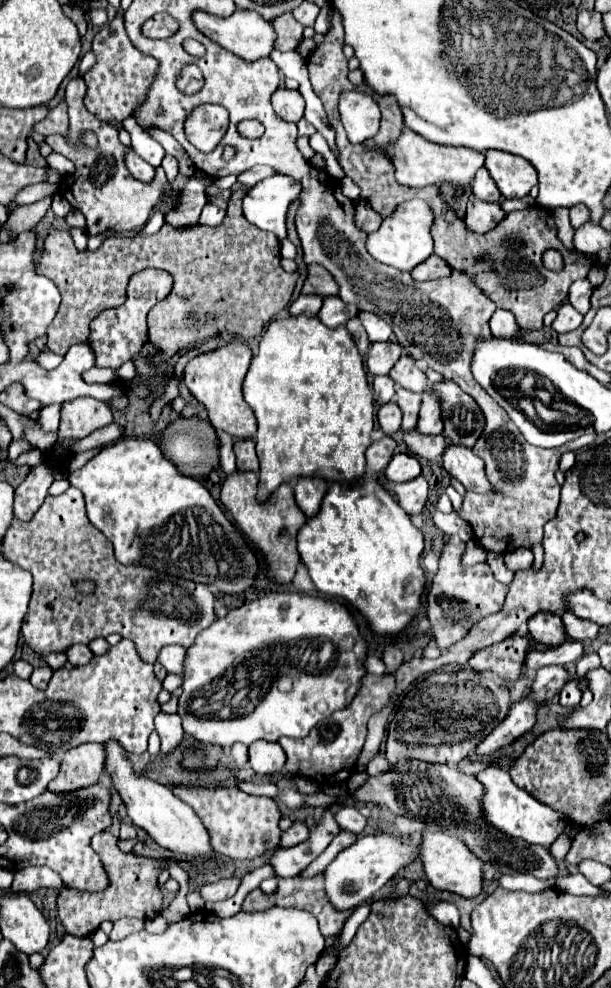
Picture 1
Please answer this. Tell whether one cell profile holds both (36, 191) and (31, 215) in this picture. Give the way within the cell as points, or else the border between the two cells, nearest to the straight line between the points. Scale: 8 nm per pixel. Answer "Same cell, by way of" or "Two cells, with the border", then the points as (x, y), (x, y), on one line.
Two cells, with the border (10, 215), (21, 206), (28, 206), (34, 204), (39, 200), (45, 199), (47, 196), (54, 195)

